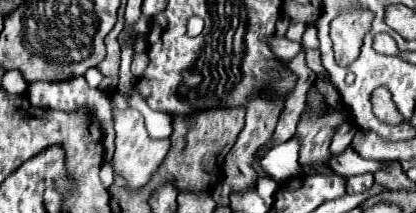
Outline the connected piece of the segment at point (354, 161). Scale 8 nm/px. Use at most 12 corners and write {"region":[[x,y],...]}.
{"region":[[352,147],[326,161],[328,169],[352,177],[376,173],[384,161],[362,159]]}

